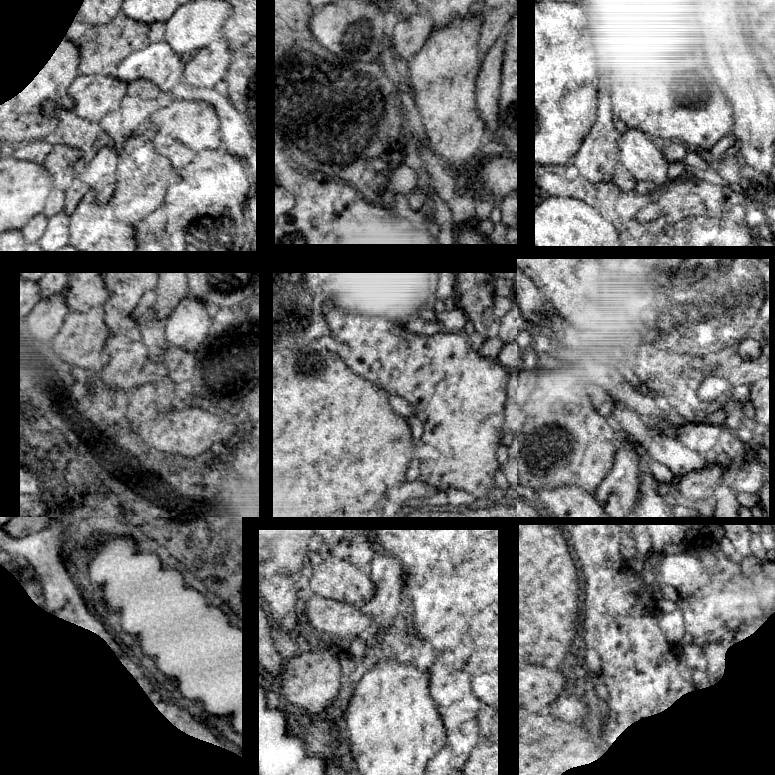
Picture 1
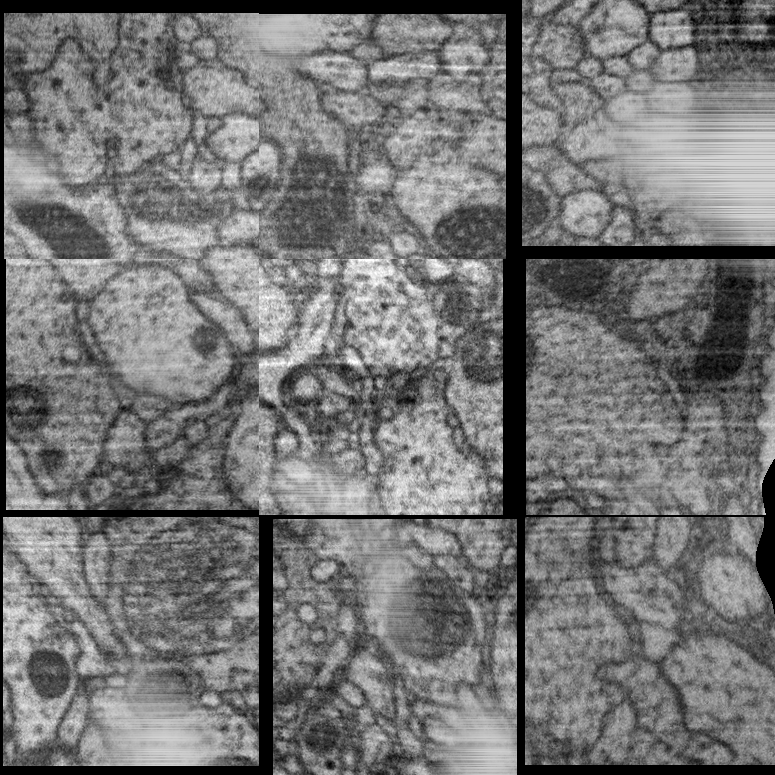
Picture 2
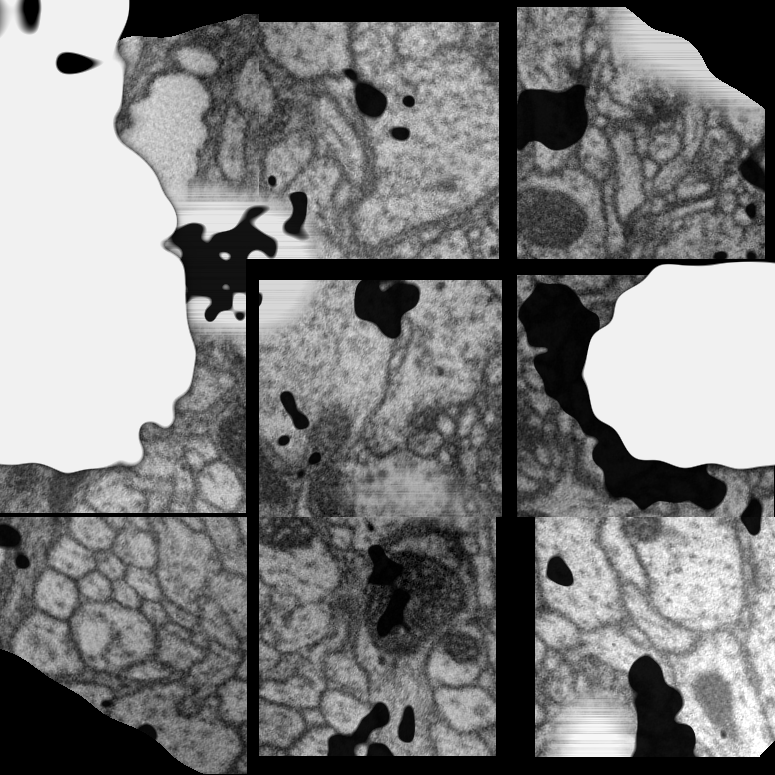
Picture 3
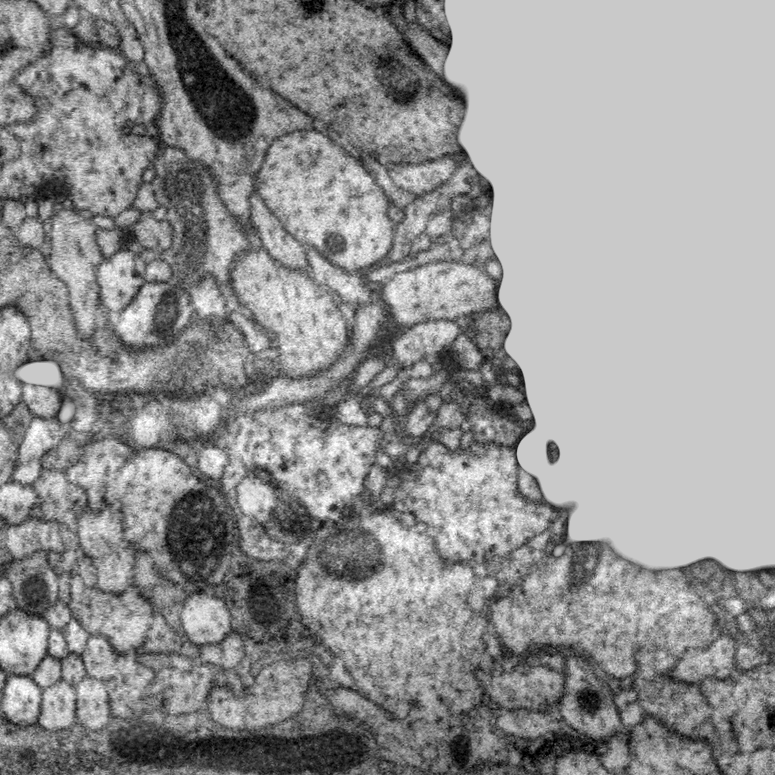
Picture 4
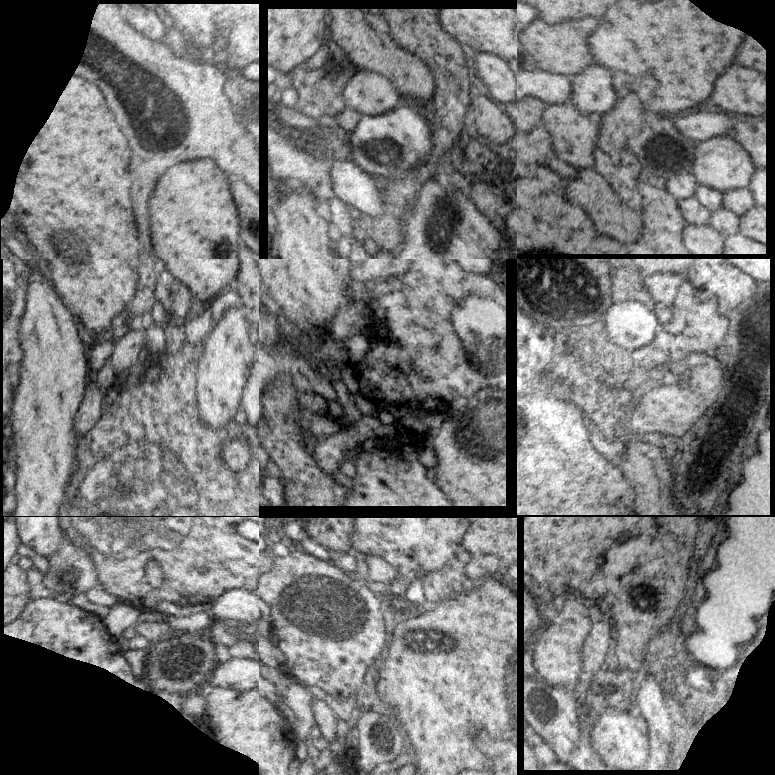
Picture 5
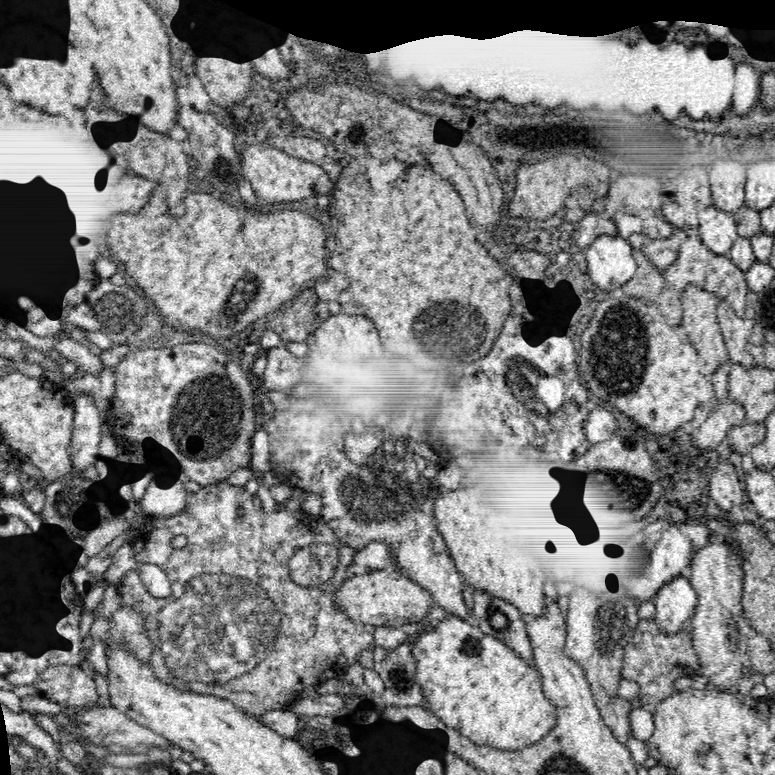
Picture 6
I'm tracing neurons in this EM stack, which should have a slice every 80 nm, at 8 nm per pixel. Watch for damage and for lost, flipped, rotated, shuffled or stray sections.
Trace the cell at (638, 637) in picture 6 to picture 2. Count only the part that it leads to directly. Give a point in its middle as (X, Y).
(204, 176)

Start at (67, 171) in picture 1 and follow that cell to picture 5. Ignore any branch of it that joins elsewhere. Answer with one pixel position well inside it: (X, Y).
(663, 149)

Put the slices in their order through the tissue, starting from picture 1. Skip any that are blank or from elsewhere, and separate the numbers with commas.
1, 3, 2, 4, 5, 6

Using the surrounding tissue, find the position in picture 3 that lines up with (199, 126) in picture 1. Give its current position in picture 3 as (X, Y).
(321, 624)

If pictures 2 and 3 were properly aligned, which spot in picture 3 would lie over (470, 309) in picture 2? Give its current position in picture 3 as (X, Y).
(320, 478)

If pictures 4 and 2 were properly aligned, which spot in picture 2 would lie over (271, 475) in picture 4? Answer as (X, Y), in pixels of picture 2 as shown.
(414, 285)

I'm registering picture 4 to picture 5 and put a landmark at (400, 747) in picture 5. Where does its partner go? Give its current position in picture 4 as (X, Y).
(697, 587)

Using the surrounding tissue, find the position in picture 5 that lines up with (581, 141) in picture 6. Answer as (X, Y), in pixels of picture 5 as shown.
(738, 396)

